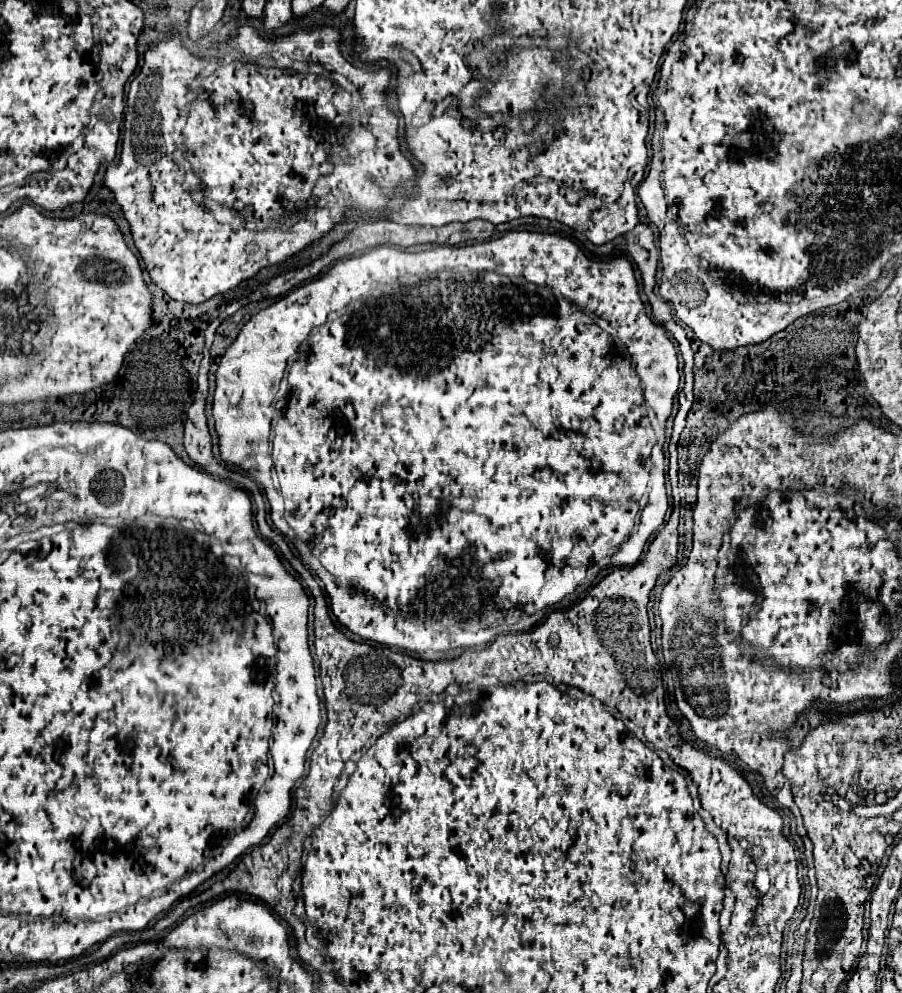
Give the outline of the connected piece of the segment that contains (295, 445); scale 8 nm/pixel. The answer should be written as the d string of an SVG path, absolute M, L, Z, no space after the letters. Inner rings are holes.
M508 232L502 238L496 238L496 240L490 240L490 242L478 242L478 244L472 244L472 246L414 244L414 246L408 246L408 248L395 247L380 246L380 248L374 248L370 252L364 252L362 256L352 256L348 260L340 260L324 276L294 288L292 292L288 292L280 300L276 300L272 306L268 306L266 310L260 310L256 316L250 318L250 322L240 330L238 338L232 342L232 346L222 356L222 360L218 364L218 370L216 370L216 394L214 394L212 414L214 414L214 420L216 420L216 432L218 432L218 438L220 438L220 456L228 464L238 464L244 472L248 472L266 490L266 496L268 496L268 502L270 502L270 516L272 516L274 526L278 526L278 530L286 538L290 536L288 540L298 550L304 566L310 568L310 572L314 572L318 578L324 578L324 590L326 590L326 594L330 598L330 608L332 608L334 616L338 618L338 622L344 628L348 628L350 632L362 636L364 640L374 640L374 642L396 646L400 650L410 650L410 652L426 652L426 650L444 652L444 650L456 650L456 648L484 646L484 644L490 644L500 634L516 634L516 632L526 632L528 628L534 628L546 616L548 608L552 610L556 606L563 609L576 604L574 601L578 599L580 602L598 582L612 571L613 567L636 564L640 554L642 554L642 550L644 550L644 544L648 542L648 538L661 528L664 523L666 510L669 508L663 446L666 440L666 420L668 420L674 406L674 398L678 391L678 382L680 382L678 358L676 358L674 344L668 338L668 332L660 324L654 324L646 316L644 304L642 304L640 294L638 294L638 284L636 284L636 278L634 278L632 264L626 258L610 258L610 260L598 260L596 262L594 258L588 258L574 240L557 232ZM380 324L398 324L396 326L396 336L392 336L392 340L388 340L388 332L380 332ZM290 356L292 356L292 366L290 366L290 372L288 372L288 388L308 388L308 384L312 384L312 380L314 380L314 416L302 416L302 434L274 436L271 447L270 436L272 434L272 427L278 417L276 415L281 414L280 404L279 402L276 403L274 398L278 392L278 386L280 386L280 380L284 376L284 368L286 368ZM272 460L274 460L276 482L278 482L278 490L280 492L276 492L276 488L274 488Z

